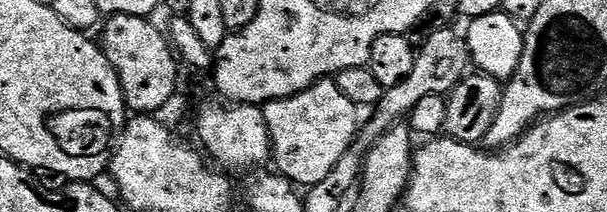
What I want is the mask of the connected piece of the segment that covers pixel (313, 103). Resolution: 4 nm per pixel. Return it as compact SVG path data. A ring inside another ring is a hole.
M334 80L315 82L307 90L293 94L290 98L277 98L267 102L262 106L262 111L270 133L272 162L273 165L278 165L275 166L277 173L281 174L283 178L287 178L291 184L298 185L299 182L302 188L320 184L320 180L324 180L324 176L328 176L328 172L332 172L332 168L336 168L340 156L344 156L344 152L348 152L348 148L360 133L359 107L354 106L352 100L348 100L348 96L344 96L344 92L340 92L338 83Z

